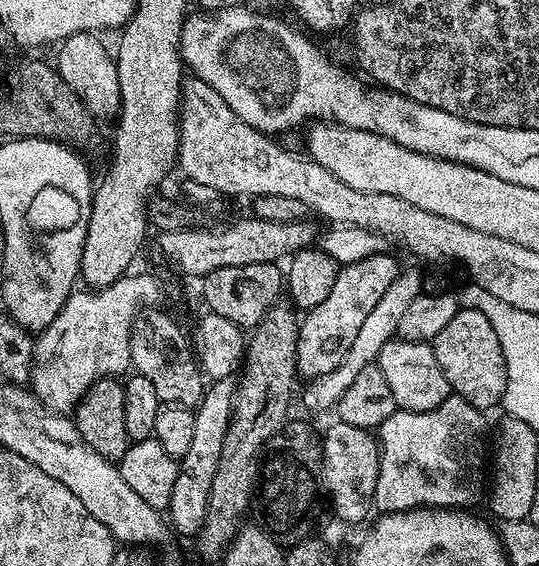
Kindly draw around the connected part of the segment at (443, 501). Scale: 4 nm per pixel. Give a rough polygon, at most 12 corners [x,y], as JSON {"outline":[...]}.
{"outline":[[449,395],[380,424],[377,514],[476,507],[485,410]]}

